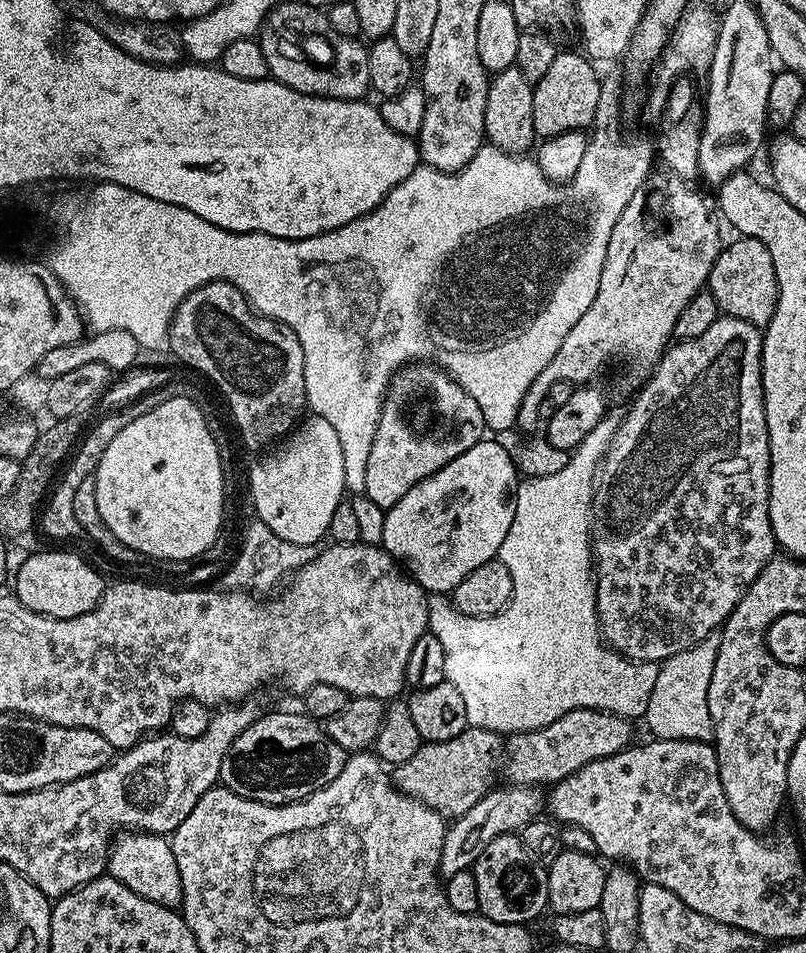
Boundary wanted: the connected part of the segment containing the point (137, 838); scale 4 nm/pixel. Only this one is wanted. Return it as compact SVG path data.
M134 831L121 835L108 853L106 872L122 882L122 886L134 890L134 894L150 902L158 902L158 906L179 909L184 903L182 874L178 874L178 862L174 862L174 850L167 835L155 836L152 832Z

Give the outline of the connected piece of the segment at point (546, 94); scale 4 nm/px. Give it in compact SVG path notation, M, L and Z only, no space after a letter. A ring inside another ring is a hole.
M557 51L554 63L546 69L546 74L541 80L532 86L534 130L537 137L547 138L588 130L596 123L602 76L592 69L595 68L593 61L579 51L576 52Z

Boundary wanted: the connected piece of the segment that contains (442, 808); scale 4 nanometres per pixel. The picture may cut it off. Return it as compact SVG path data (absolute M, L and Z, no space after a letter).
M467 727L458 738L450 738L450 742L421 743L410 762L395 765L392 783L410 798L430 806L445 821L452 822L466 814L493 787L492 779L501 760L501 733Z

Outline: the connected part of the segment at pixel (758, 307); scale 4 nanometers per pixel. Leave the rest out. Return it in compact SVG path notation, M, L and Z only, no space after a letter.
M740 236L733 244L725 243L709 272L707 292L718 302L721 313L742 318L761 330L768 327L778 302L778 278L774 274L774 258L760 240L752 236Z

